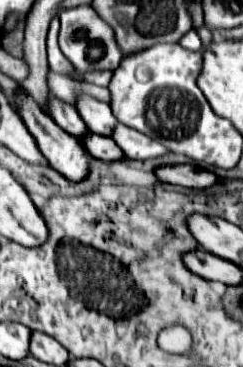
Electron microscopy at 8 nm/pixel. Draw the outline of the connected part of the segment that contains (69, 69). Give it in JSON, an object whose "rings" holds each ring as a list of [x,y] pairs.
{"rings":[[[55,16],[51,21],[49,30],[47,33],[46,49],[49,54],[49,68],[57,74],[63,74],[63,76],[69,76],[69,78],[75,78],[75,68],[69,64],[69,60],[63,56],[59,45],[57,43],[58,34],[60,29],[59,16]]]}

